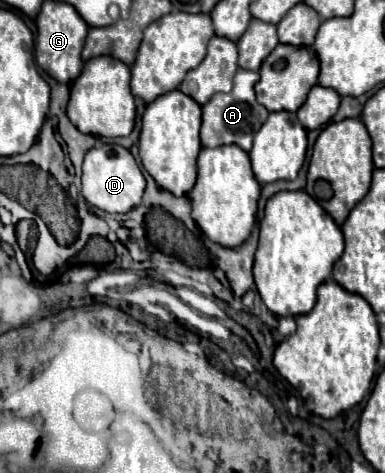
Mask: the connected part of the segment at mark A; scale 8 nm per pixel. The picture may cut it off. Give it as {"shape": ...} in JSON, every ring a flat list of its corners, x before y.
{"shape":[[239,68,233,78,233,90,229,94,217,92,211,100,203,106,203,126,201,126,201,144,207,148,215,148,221,144,237,144,245,152,251,150,251,142,255,132,263,126,269,112,263,108,255,98,255,82,259,82,259,72]]}

